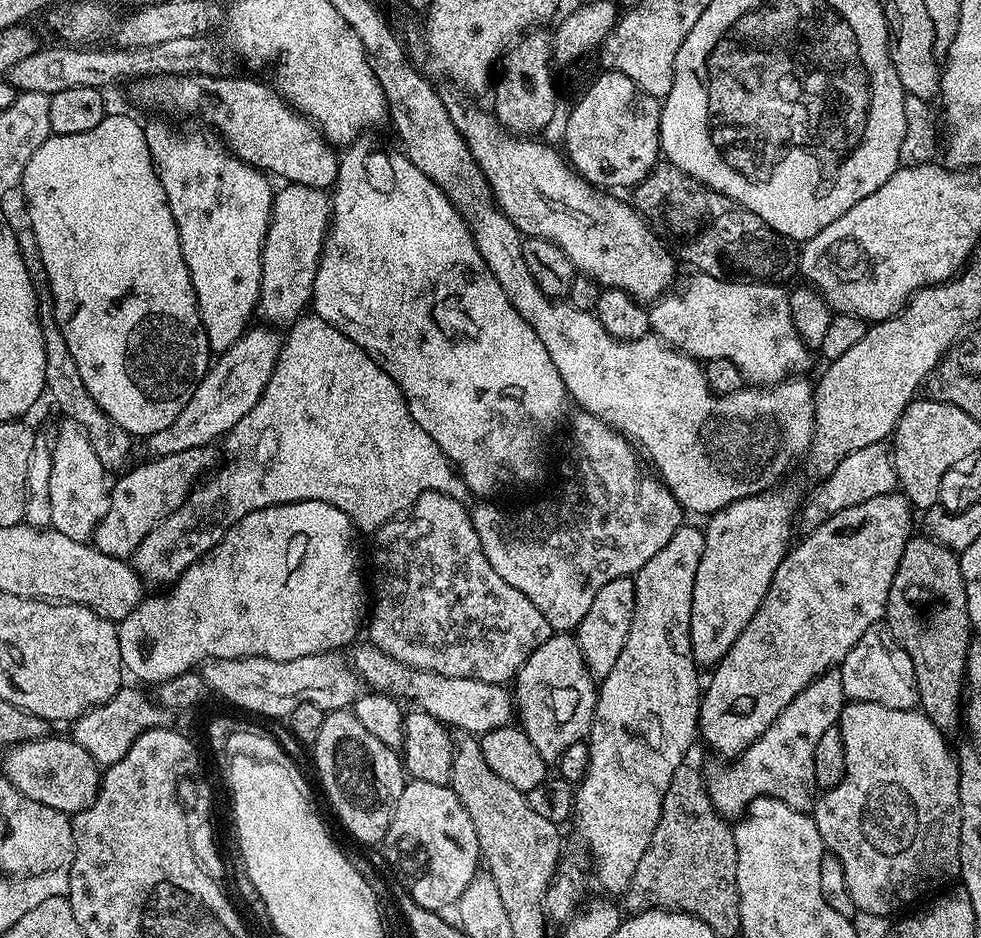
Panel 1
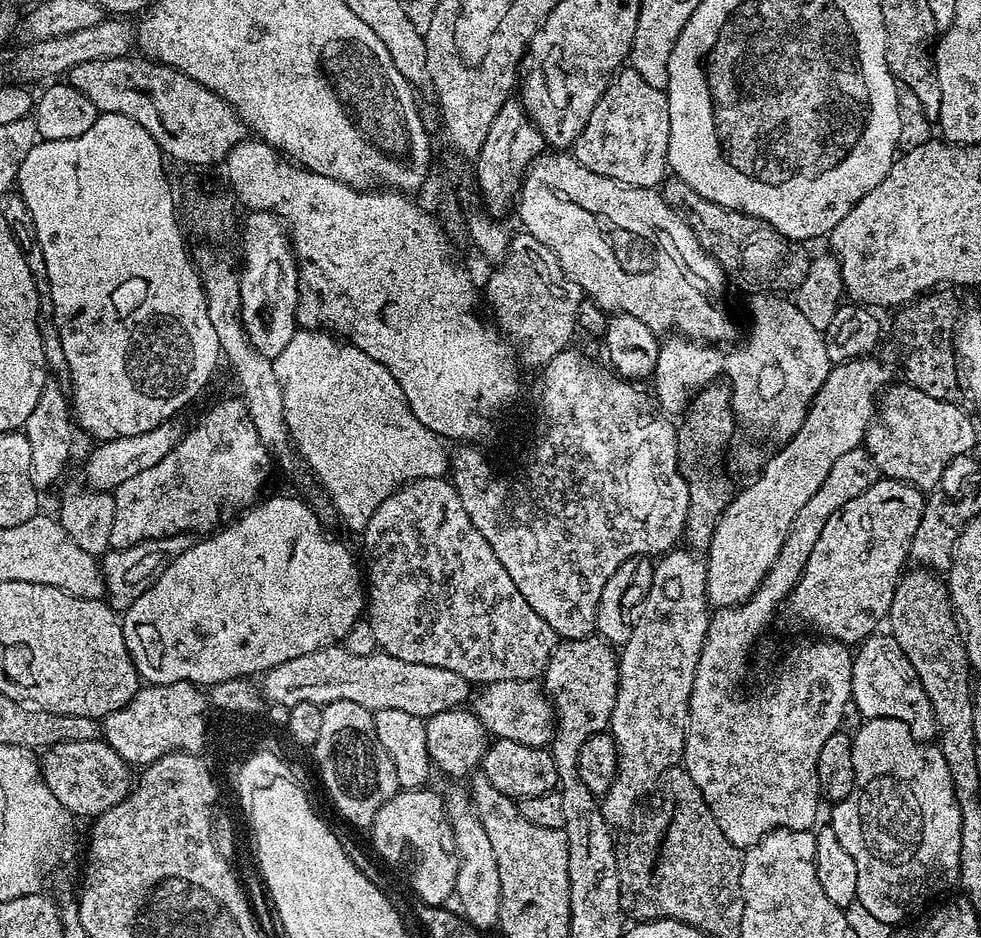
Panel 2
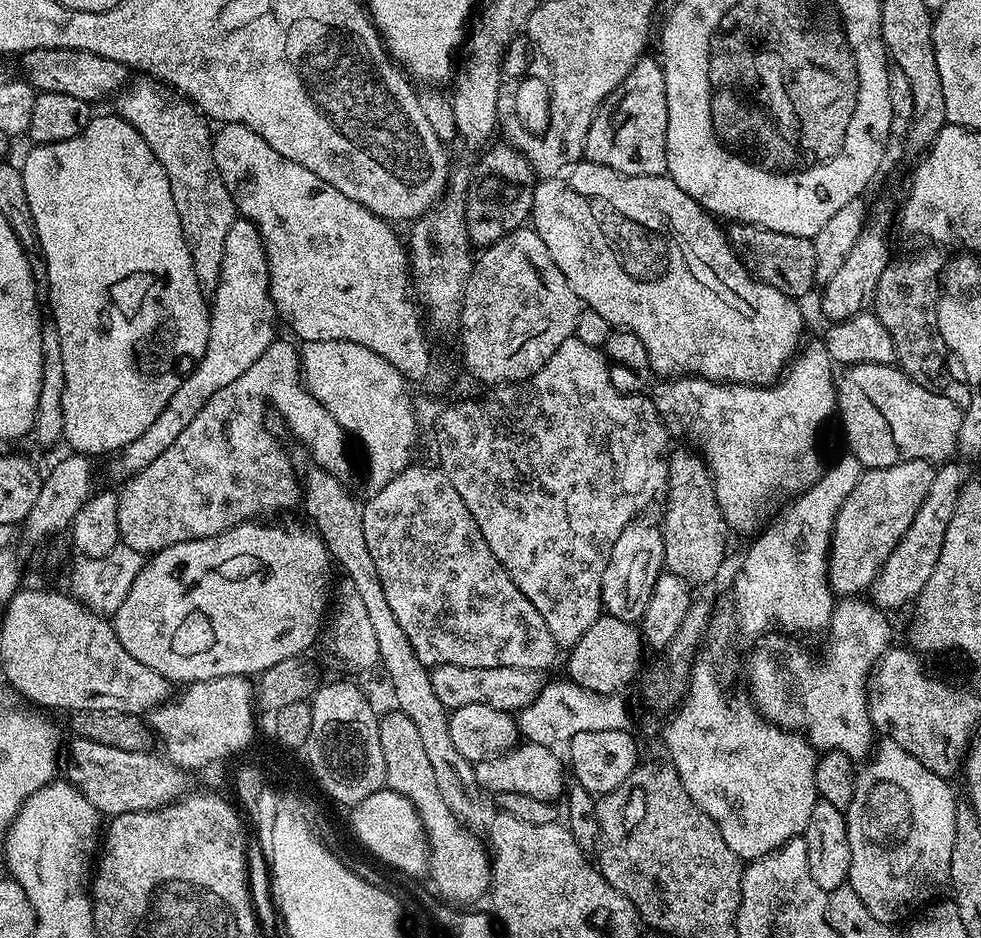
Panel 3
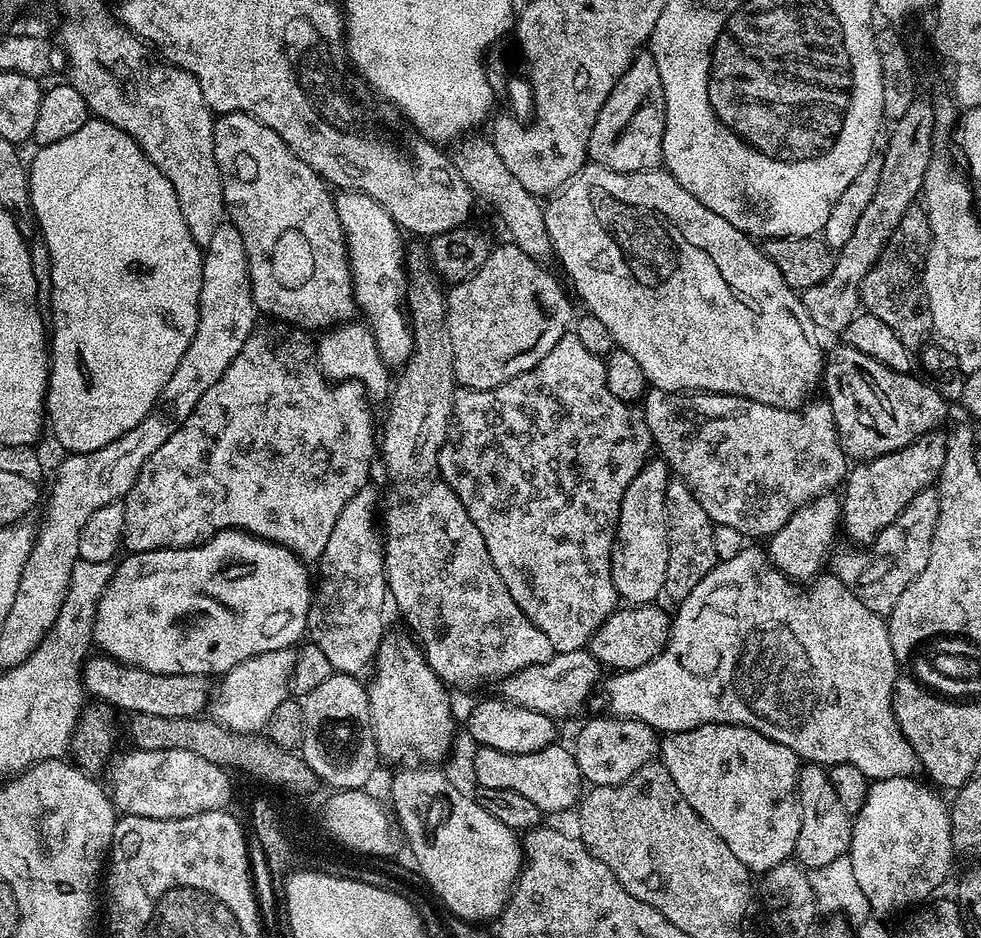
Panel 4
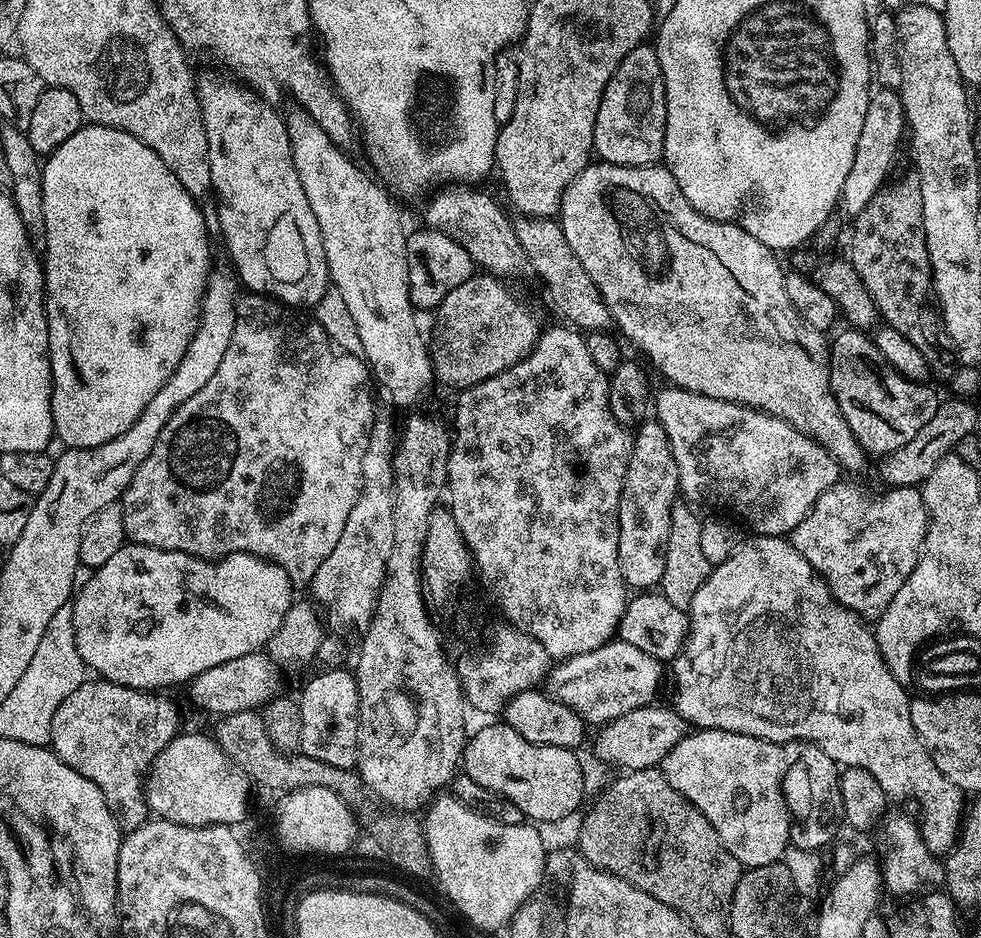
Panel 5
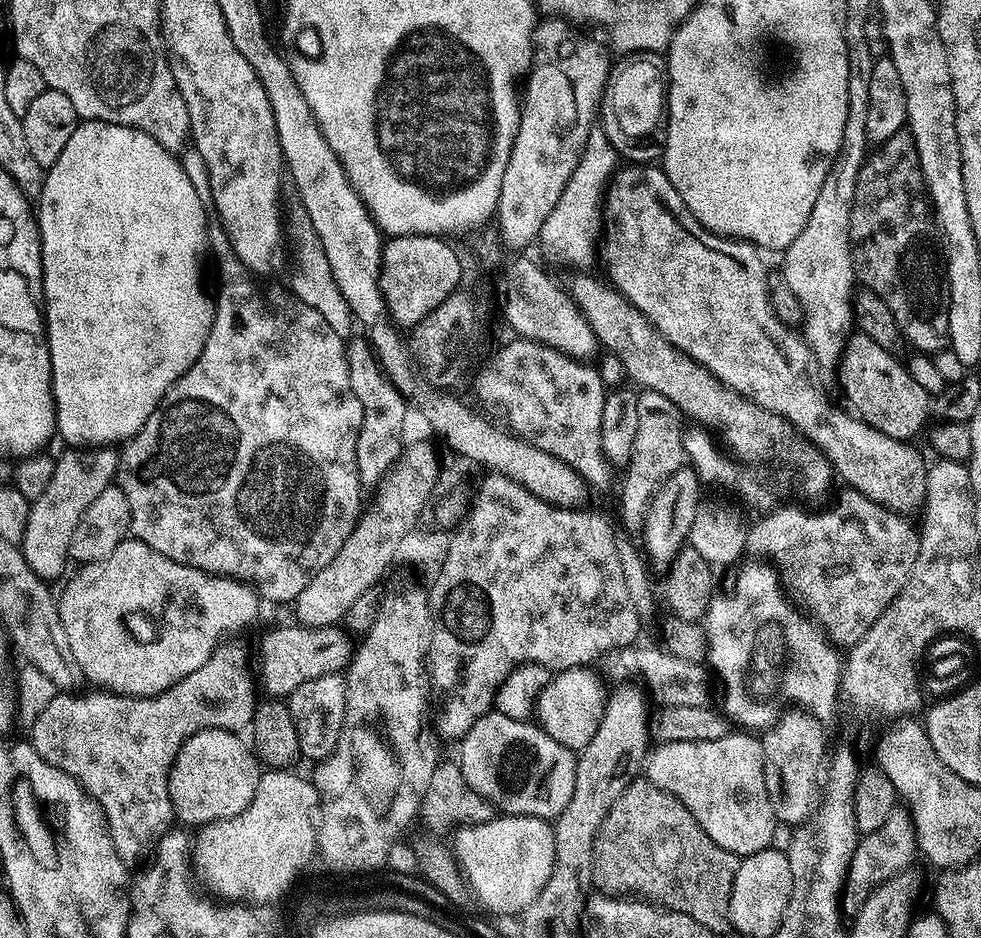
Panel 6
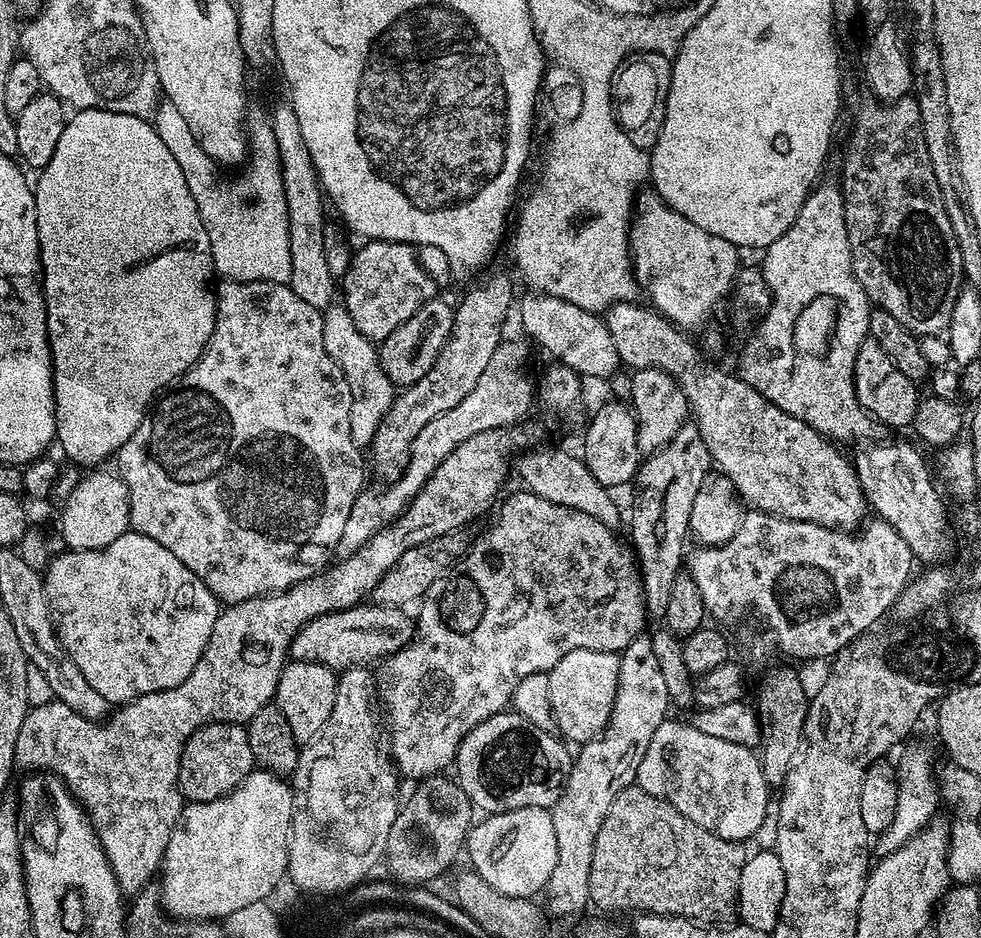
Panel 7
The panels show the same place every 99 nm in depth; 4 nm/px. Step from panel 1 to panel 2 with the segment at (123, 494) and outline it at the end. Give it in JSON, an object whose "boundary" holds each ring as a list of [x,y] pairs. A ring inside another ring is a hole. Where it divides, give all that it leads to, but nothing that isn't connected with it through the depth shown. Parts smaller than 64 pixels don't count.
{"boundary":[[[243,399],[224,400],[221,404],[214,405],[197,424],[196,428],[192,429],[191,427],[188,431],[185,431],[183,438],[178,442],[178,446],[174,446],[174,450],[170,450],[170,454],[166,454],[166,458],[162,458],[162,462],[157,462],[156,465],[150,466],[150,470],[142,470],[142,474],[134,474],[134,478],[126,478],[126,482],[122,482],[122,486],[118,486],[112,492],[112,497],[114,498],[114,523],[110,529],[109,549],[119,550],[121,548],[129,548],[138,542],[164,540],[168,536],[182,536],[193,534],[192,532],[200,532],[196,534],[211,533],[221,523],[220,515],[223,512],[233,511],[232,513],[235,513],[237,510],[247,509],[261,499],[262,493],[260,491],[263,490],[264,483],[267,482],[272,468],[274,469],[273,457],[270,455],[267,446],[258,438],[258,430],[254,430],[254,426],[250,422],[248,410],[244,407]]]}

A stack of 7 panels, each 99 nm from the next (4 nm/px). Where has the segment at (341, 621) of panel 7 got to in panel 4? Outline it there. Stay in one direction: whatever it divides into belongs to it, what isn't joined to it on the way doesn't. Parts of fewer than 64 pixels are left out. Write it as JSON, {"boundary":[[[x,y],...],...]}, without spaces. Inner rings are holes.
{"boundary":[[[103,654],[93,655],[85,661],[82,679],[85,691],[93,699],[131,715],[144,713],[159,717],[193,719],[207,709],[212,693],[211,681],[205,676],[154,674],[153,671],[119,664],[111,656]]]}

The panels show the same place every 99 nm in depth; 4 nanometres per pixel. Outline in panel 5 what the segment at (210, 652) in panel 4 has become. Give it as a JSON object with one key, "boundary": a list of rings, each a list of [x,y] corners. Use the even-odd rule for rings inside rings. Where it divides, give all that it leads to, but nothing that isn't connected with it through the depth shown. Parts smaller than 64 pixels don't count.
{"boundary":[[[131,542],[125,543],[123,548],[110,558],[102,567],[95,569],[89,580],[83,581],[71,601],[72,633],[78,646],[78,654],[82,654],[85,665],[92,668],[97,677],[121,684],[123,688],[138,688],[141,690],[168,690],[175,684],[187,685],[196,675],[209,670],[212,666],[219,666],[231,659],[242,658],[251,652],[261,651],[267,645],[268,639],[275,634],[278,626],[292,609],[294,585],[292,580],[282,570],[282,566],[273,564],[270,560],[263,560],[261,556],[251,556],[245,552],[235,552],[229,556],[221,556],[219,560],[199,560],[197,556],[182,554],[181,552],[167,552],[161,548],[151,548]]]}

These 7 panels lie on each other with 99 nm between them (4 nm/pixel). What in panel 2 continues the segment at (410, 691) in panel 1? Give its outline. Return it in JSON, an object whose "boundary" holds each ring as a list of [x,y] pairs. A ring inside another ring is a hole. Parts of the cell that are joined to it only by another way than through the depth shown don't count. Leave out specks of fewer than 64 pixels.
{"boundary":[[[539,679],[507,680],[485,684],[471,697],[470,711],[482,722],[489,737],[522,742],[522,746],[535,748],[548,748],[552,743],[554,731],[552,702]]]}

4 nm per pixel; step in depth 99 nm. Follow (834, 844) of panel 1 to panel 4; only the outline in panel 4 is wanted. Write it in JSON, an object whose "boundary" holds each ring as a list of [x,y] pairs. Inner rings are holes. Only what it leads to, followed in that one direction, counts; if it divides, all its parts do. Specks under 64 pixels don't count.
{"boundary":[[[895,776],[871,781],[866,802],[862,802],[862,810],[854,814],[852,846],[847,856],[853,862],[855,881],[865,901],[880,918],[887,918],[891,912],[900,912],[903,908],[915,909],[931,901],[952,868],[952,813],[946,800],[939,796],[941,793],[921,780],[910,776]]]}

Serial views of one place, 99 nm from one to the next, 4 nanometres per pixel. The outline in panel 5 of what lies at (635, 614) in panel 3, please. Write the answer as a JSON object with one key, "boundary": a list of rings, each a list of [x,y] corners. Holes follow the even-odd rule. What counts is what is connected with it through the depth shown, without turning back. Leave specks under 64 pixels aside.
{"boundary":[[[654,418],[645,419],[635,429],[628,464],[620,486],[618,514],[618,566],[632,590],[652,590],[666,570],[666,542],[670,538],[670,510],[677,503],[678,466],[670,450],[666,432]]]}

